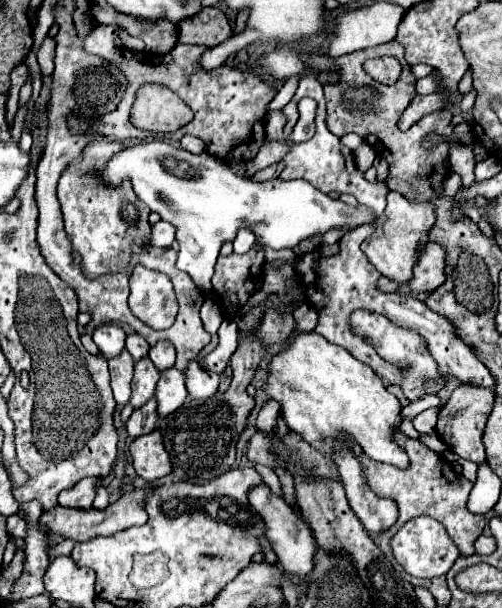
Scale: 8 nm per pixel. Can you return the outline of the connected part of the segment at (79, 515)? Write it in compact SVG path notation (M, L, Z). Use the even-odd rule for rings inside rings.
M143 487L143 489L133 489L123 493L115 503L111 503L107 509L97 511L97 509L65 509L57 505L53 511L45 511L41 515L41 523L51 529L51 533L69 537L75 541L89 541L99 535L115 535L115 531L123 531L133 525L143 525L145 523L145 511L143 511L143 501L155 491L155 487Z

